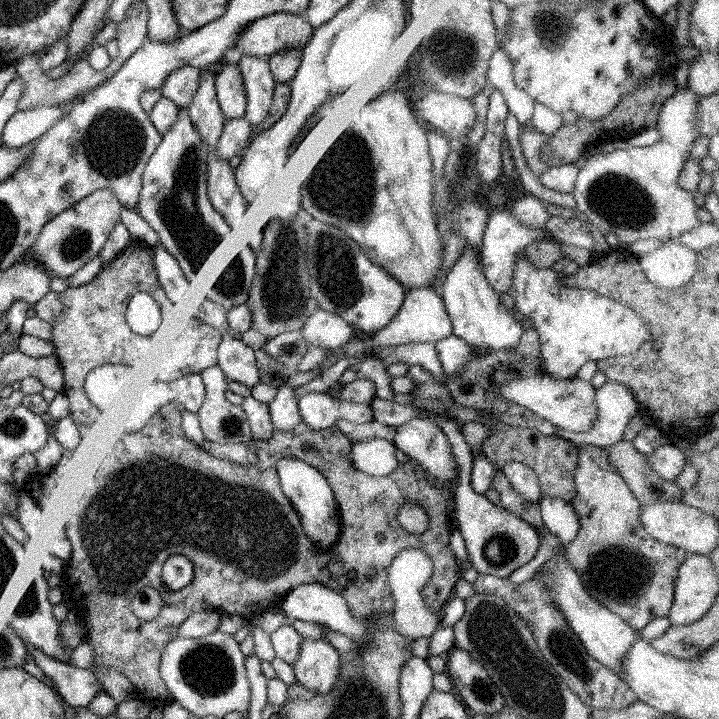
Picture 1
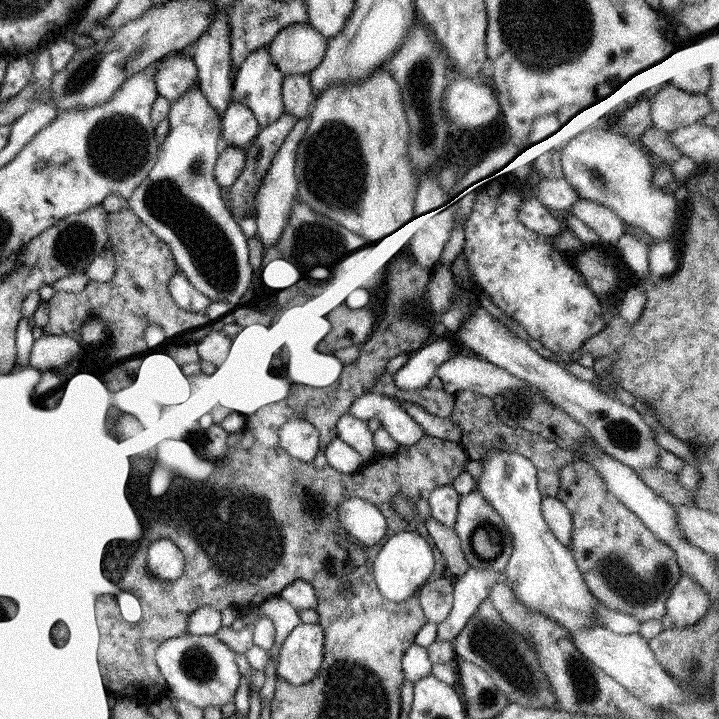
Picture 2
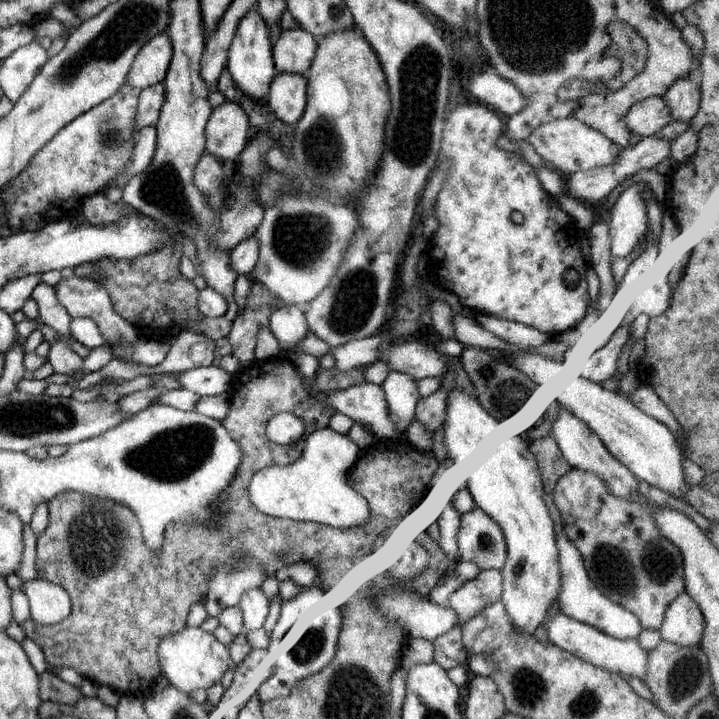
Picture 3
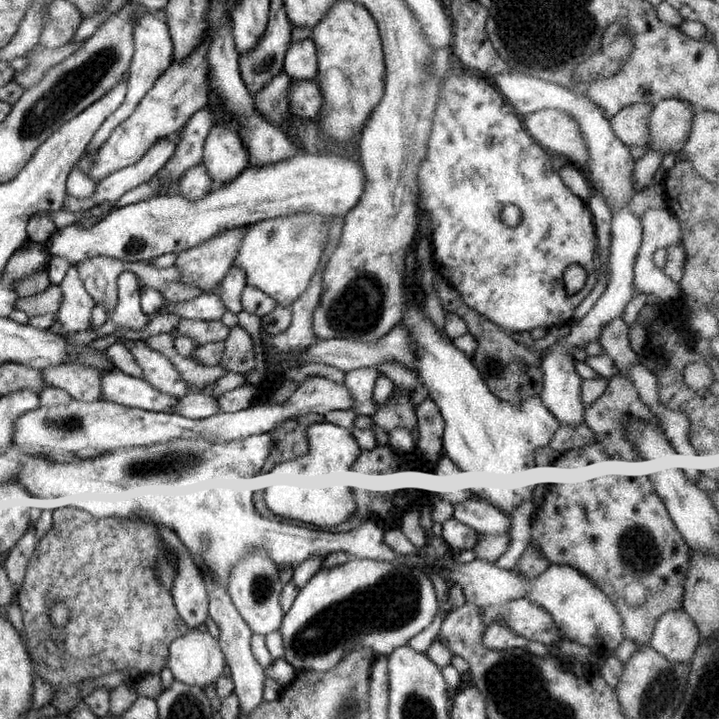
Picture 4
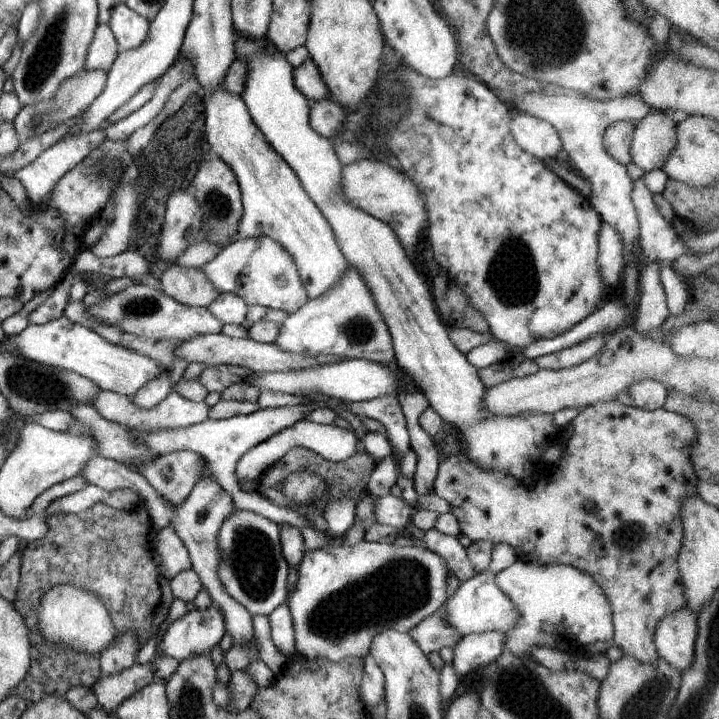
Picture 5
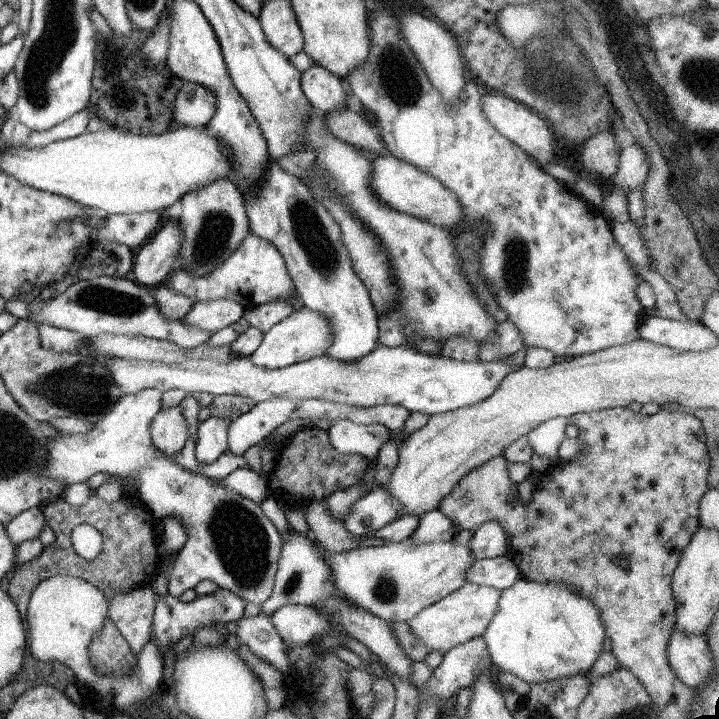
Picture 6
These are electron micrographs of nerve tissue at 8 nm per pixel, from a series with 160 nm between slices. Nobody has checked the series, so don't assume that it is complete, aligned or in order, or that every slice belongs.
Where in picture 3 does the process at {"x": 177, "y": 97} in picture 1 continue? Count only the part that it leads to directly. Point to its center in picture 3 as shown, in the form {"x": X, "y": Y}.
{"x": 150, "y": 65}

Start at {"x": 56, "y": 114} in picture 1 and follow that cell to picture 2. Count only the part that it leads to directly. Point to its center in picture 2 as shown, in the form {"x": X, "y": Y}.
{"x": 39, "y": 115}

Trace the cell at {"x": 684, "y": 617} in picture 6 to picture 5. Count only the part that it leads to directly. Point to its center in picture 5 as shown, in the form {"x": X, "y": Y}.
{"x": 706, "y": 554}

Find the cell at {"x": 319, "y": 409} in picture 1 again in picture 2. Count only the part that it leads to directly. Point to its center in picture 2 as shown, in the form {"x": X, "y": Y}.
{"x": 400, "y": 426}

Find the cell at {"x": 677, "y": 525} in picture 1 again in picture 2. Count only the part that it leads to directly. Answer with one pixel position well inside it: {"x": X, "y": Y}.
{"x": 712, "y": 534}

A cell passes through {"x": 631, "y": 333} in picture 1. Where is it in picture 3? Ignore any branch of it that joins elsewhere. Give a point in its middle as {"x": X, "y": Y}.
{"x": 497, "y": 267}

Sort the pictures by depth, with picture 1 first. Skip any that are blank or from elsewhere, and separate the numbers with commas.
1, 2, 3, 4, 5, 6

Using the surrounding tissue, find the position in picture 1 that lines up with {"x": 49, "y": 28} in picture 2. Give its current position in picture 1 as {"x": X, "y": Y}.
{"x": 45, "y": 26}

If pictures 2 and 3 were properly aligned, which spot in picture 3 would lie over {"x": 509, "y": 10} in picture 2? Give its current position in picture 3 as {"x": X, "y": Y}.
{"x": 505, "y": 5}

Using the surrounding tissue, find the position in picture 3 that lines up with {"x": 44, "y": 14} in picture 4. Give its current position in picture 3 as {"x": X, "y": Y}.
{"x": 37, "y": 13}

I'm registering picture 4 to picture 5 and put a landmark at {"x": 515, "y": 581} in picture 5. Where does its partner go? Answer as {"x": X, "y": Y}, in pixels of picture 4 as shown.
{"x": 515, "y": 587}

